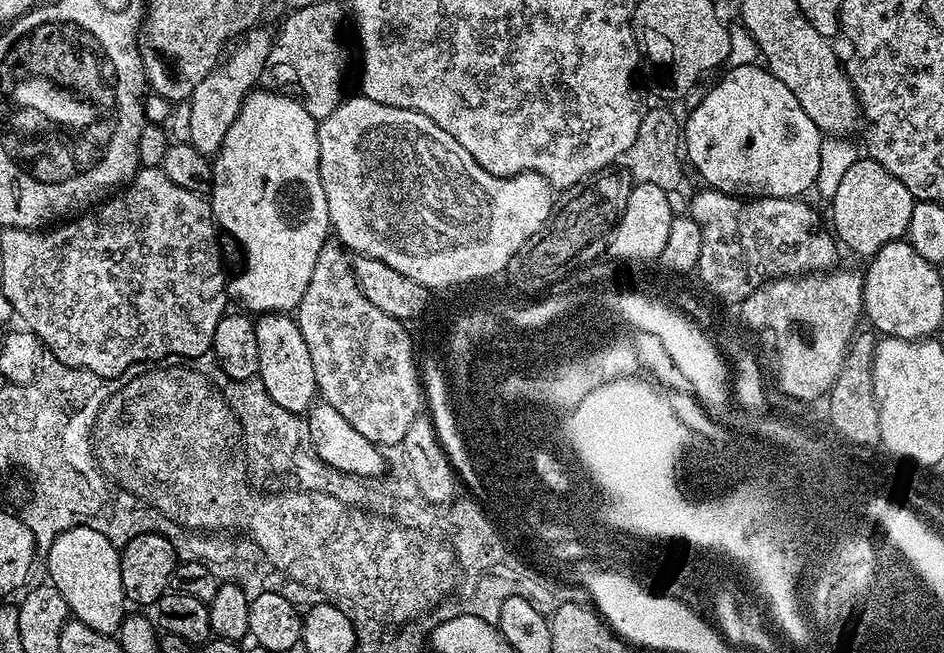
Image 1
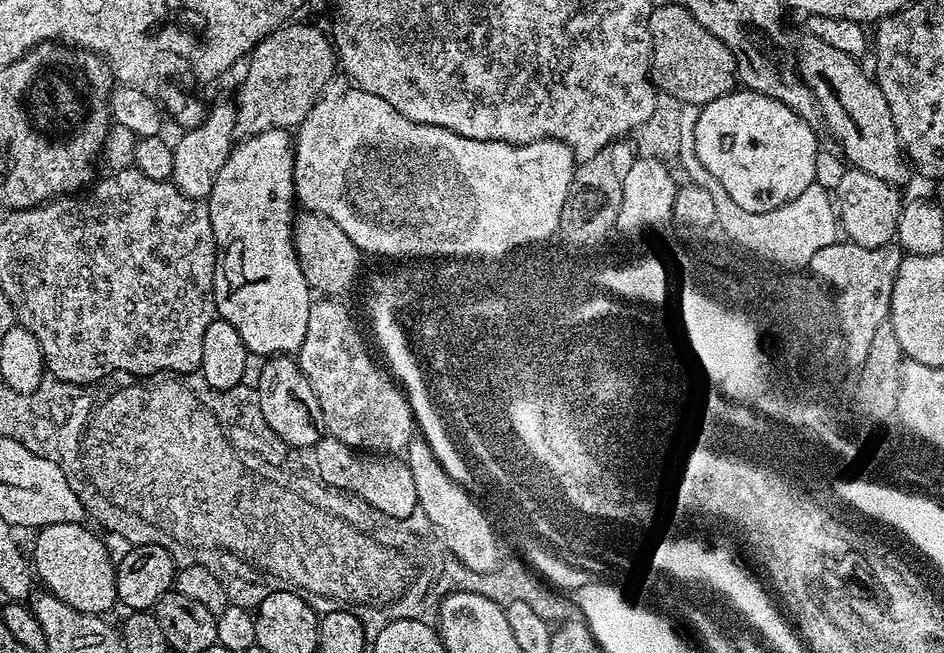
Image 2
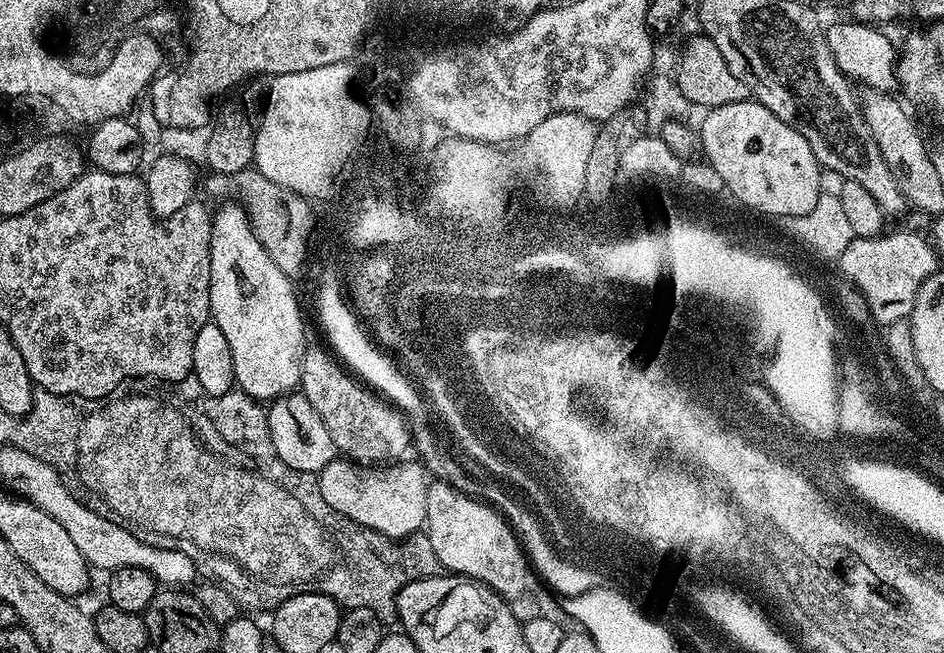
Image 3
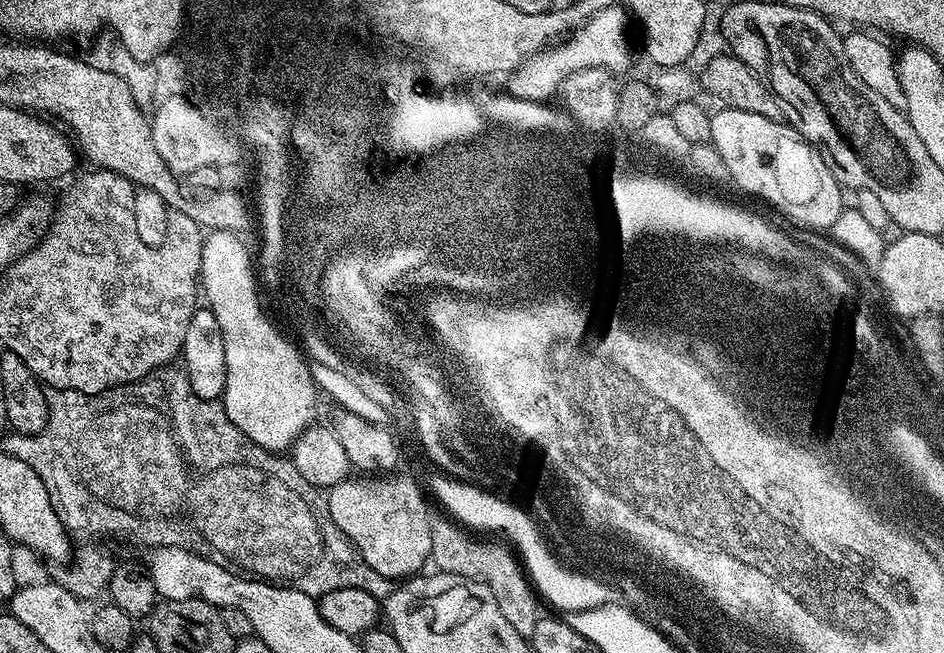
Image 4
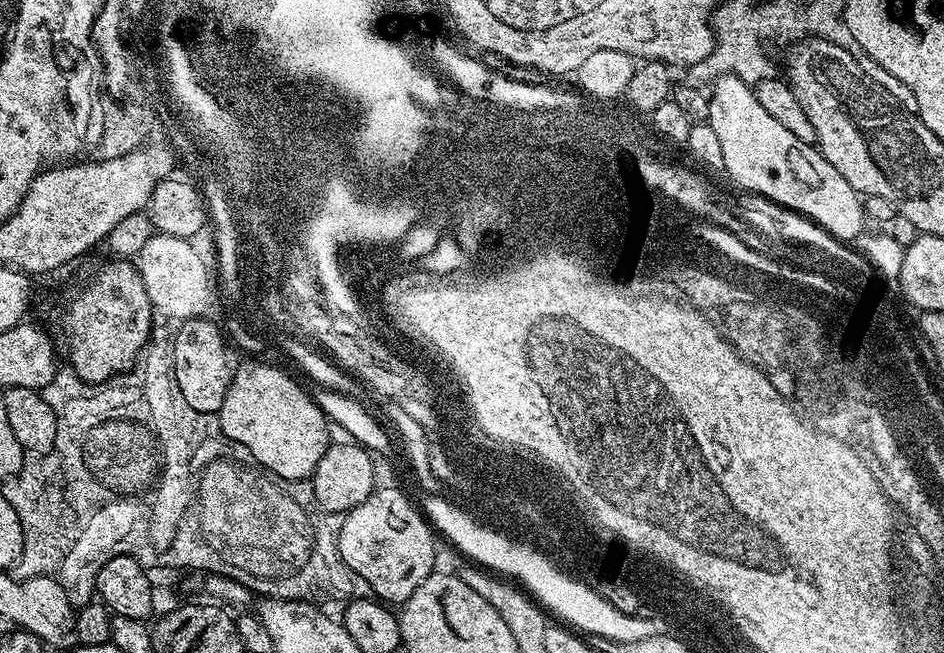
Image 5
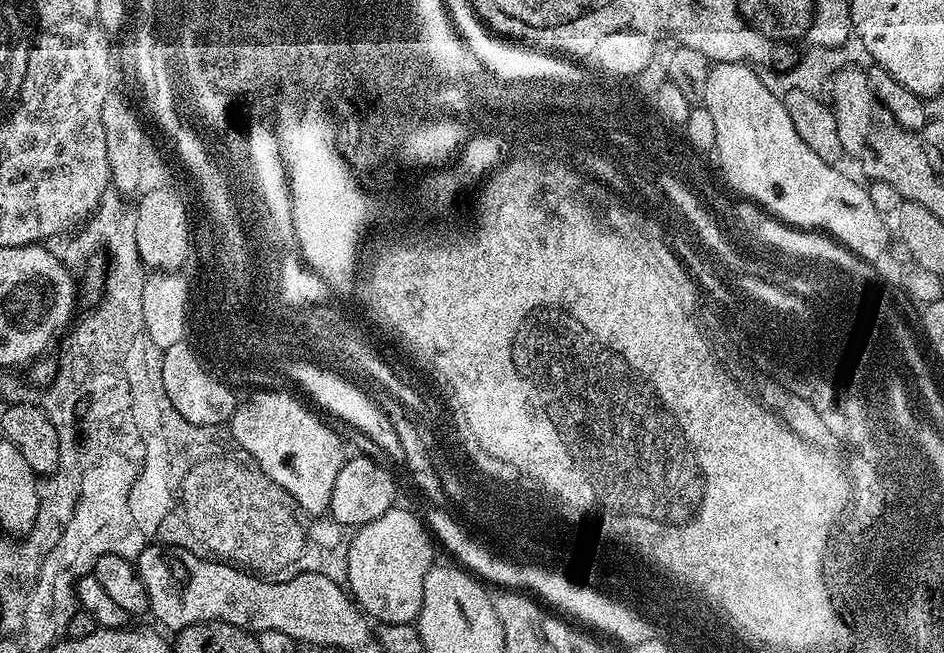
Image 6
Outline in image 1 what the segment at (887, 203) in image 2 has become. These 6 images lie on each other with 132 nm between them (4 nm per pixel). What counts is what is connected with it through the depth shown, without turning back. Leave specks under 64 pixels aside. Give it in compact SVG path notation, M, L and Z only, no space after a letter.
M857 158L854 162L854 166L850 166L850 170L846 170L846 175L842 177L842 182L838 186L838 191L830 197L830 204L832 204L832 224L830 220L830 228L834 233L835 239L839 241L843 247L845 244L850 251L857 252L858 255L864 256L863 258L871 258L875 256L879 248L890 242L901 239L901 237L907 233L908 227L910 226L910 214L912 213L913 203L914 198L910 194L910 190L906 190L906 186L902 186L902 182L898 182L898 178L894 178L894 174L890 174L890 170L883 168L877 160L871 158Z

